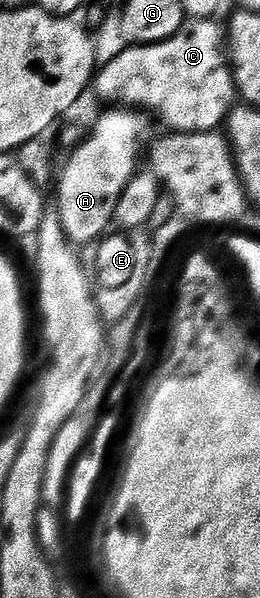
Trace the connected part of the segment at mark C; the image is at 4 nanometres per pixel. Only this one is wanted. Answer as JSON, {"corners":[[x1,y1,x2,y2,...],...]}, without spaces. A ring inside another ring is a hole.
{"corners":[[192,18,168,40,157,44,125,47,94,77,94,92,108,106,131,106,164,120,172,132,215,132,227,121,229,112,238,104,236,78,232,74,230,53,226,47,226,28,216,18]]}

